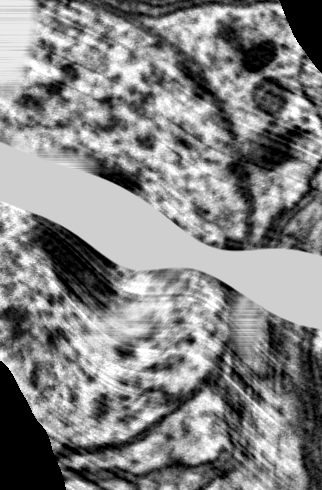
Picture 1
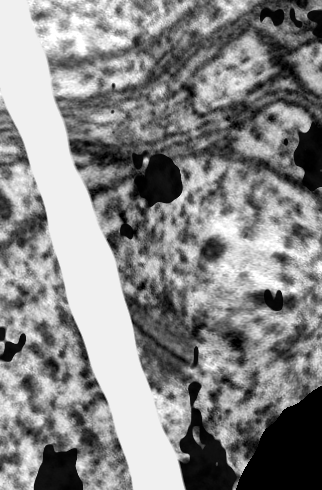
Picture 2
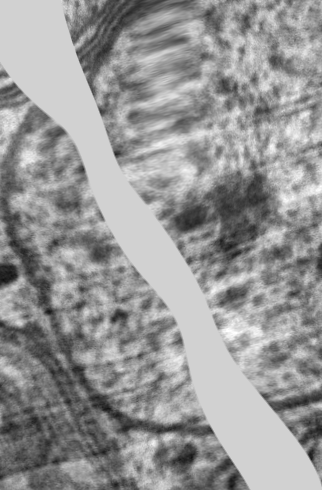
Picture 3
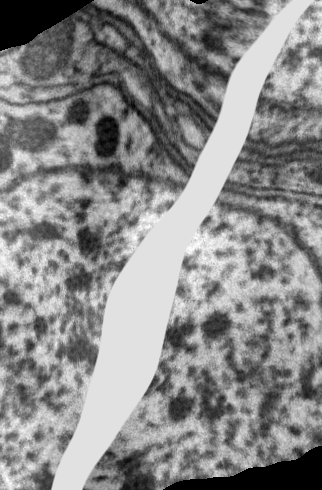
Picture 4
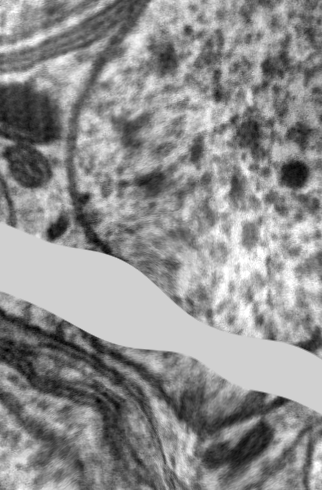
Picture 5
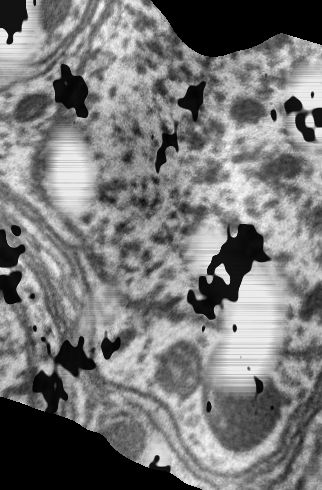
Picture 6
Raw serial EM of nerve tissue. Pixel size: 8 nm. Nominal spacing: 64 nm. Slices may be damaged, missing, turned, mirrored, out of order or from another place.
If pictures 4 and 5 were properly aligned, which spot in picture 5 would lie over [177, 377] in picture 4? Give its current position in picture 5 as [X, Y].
[269, 180]

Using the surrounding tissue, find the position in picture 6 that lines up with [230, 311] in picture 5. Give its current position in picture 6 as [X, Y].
[106, 155]

